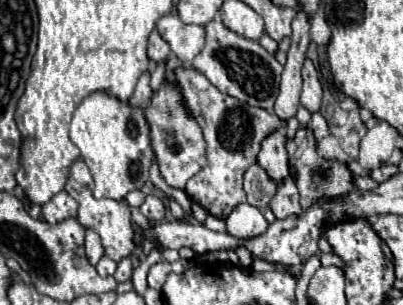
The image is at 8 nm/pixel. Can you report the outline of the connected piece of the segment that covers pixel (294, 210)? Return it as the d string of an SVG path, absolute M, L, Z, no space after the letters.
M287 177L279 185L279 189L277 189L275 197L271 199L269 207L271 207L271 211L275 213L277 219L285 219L289 215L301 215L303 213L303 209L299 205L299 193L297 193L295 181L291 177Z

